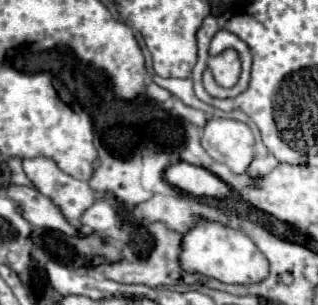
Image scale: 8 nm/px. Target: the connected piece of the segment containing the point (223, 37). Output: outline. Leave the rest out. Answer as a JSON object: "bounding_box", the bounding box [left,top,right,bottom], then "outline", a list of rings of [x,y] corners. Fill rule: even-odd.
{"bounding_box":[211,32,239,54],"outline":[[[217,32],[215,36],[213,36],[213,40],[211,40],[211,54],[221,54],[221,52],[225,52],[227,48],[231,48],[233,44],[231,44],[231,40],[239,40],[235,34],[231,34],[231,32]]]}

